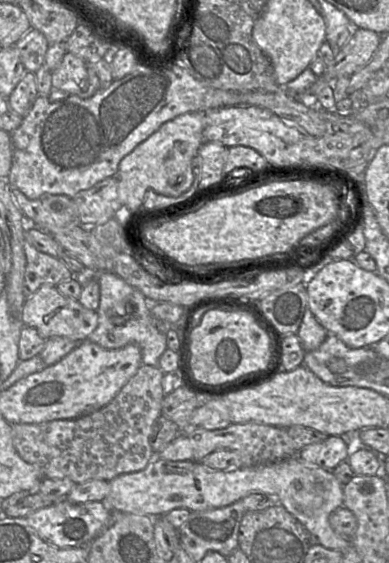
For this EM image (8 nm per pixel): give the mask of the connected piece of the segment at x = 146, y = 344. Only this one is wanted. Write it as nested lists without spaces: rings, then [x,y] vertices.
[[[83,268],[79,273],[73,274],[73,278],[81,285],[84,286],[87,283],[89,283],[91,280],[97,280],[99,283],[100,287],[100,301],[99,301],[99,306],[98,309],[96,310],[97,315],[98,315],[98,325],[96,329],[87,337],[87,340],[99,345],[102,348],[105,349],[119,349],[122,348],[126,345],[138,345],[141,349],[141,355],[142,355],[142,364],[144,365],[150,365],[153,367],[158,367],[159,368],[159,359],[163,352],[167,349],[167,344],[166,344],[166,333],[161,332],[156,326],[155,326],[155,318],[151,315],[151,303],[161,303],[161,302],[151,302],[149,299],[147,299],[142,292],[140,292],[138,289],[130,286],[127,284],[122,278],[117,276],[116,274],[109,273],[109,272],[96,272],[90,268]]]

